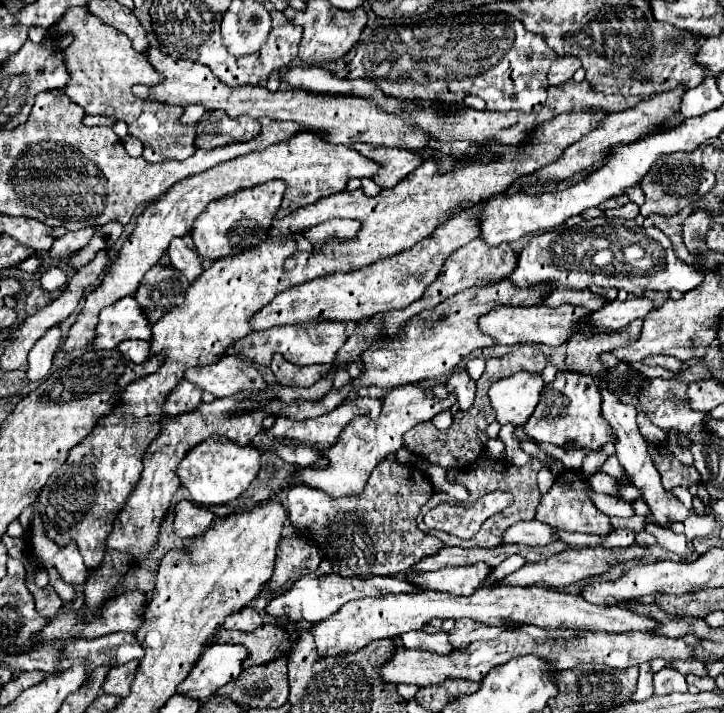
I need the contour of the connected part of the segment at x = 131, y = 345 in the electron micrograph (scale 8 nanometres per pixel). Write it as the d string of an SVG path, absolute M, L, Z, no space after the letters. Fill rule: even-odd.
M125 340L119 344L119 352L135 364L143 364L149 358L149 340Z

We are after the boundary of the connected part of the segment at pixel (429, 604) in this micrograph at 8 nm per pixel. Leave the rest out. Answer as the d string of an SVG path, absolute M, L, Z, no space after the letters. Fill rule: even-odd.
M481 586L471 596L455 596L445 592L421 590L415 594L385 594L383 598L361 598L357 602L347 602L341 606L331 618L321 622L289 622L287 618L279 618L277 624L285 628L289 634L289 646L283 650L283 656L289 656L297 646L299 636L303 632L313 634L317 652L321 658L331 658L337 654L351 654L367 646L377 638L397 638L403 632L419 630L421 624L431 618L473 618L487 626L503 626L503 624L535 624L543 628L573 628L573 630L603 630L603 632L629 632L643 630L649 632L657 628L657 622L649 616L635 614L621 606L593 606L581 598L581 594L565 594L551 588L541 586ZM289 624L295 628L289 630Z

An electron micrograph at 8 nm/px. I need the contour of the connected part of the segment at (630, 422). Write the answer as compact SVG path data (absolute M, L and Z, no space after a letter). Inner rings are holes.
M601 388L601 396L603 396L603 418L609 422L609 426L613 428L613 436L615 436L615 448L617 448L617 458L621 462L621 466L625 468L629 482L641 490L641 498L649 504L651 514L655 518L655 524L661 528L671 528L673 522L681 522L689 516L689 510L681 504L681 500L663 488L661 484L661 476L657 474L657 468L653 466L651 454L649 454L649 446L645 442L645 438L641 436L639 428L637 428L637 420L635 420L635 406L627 406L621 404L617 398L613 398L613 394L607 388Z

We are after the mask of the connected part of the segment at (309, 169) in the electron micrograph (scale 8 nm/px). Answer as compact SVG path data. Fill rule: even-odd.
M309 132L305 134L295 134L293 138L285 142L277 142L261 152L251 152L233 160L227 160L223 164L217 164L197 176L189 176L175 186L167 194L163 194L155 204L147 206L145 212L137 218L137 228L129 236L129 240L123 244L117 260L111 264L107 276L103 278L101 286L91 292L83 304L83 310L77 316L77 322L71 326L69 336L65 340L65 350L75 350L75 348L85 348L93 336L95 336L95 326L97 326L97 316L103 306L111 306L123 296L135 294L141 278L161 260L161 256L167 252L167 246L173 236L183 236L191 232L193 222L197 216L207 208L211 200L223 198L225 194L257 186L269 180L283 180L287 184L287 190L283 194L283 200L291 200L291 212L303 206L309 206L317 202L319 198L337 194L345 190L345 184L351 178L371 178L381 170L379 164L373 160L357 154L353 148L345 146L331 146L331 144L317 144L317 138Z

